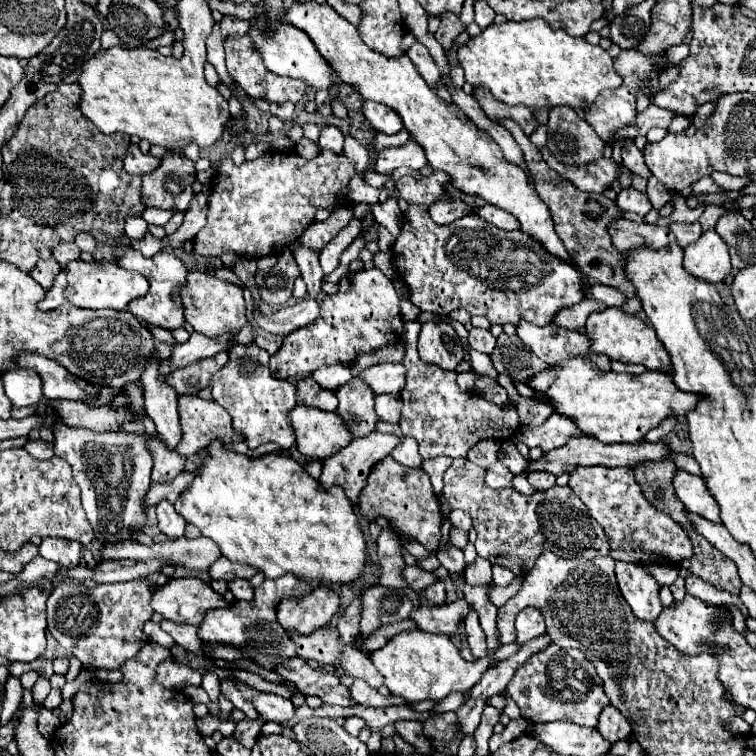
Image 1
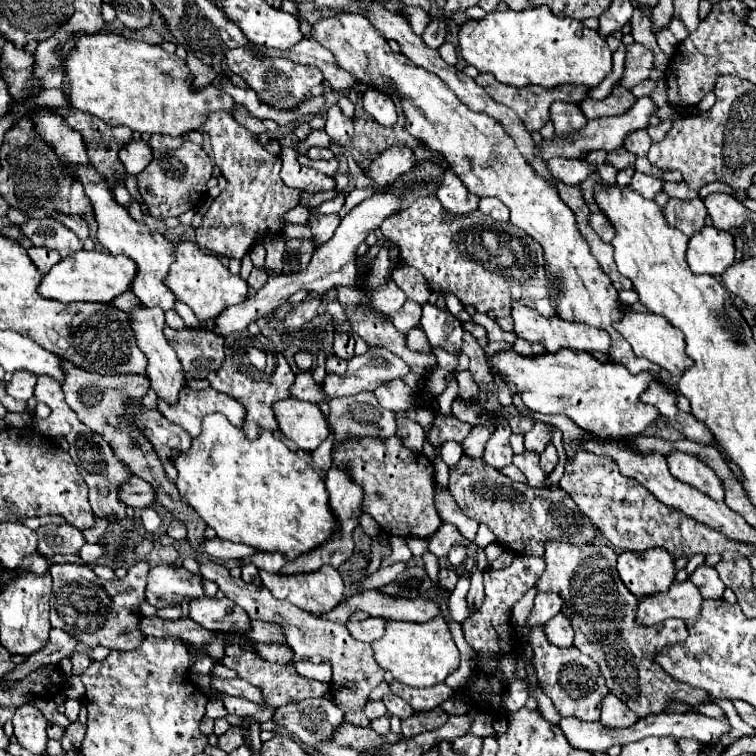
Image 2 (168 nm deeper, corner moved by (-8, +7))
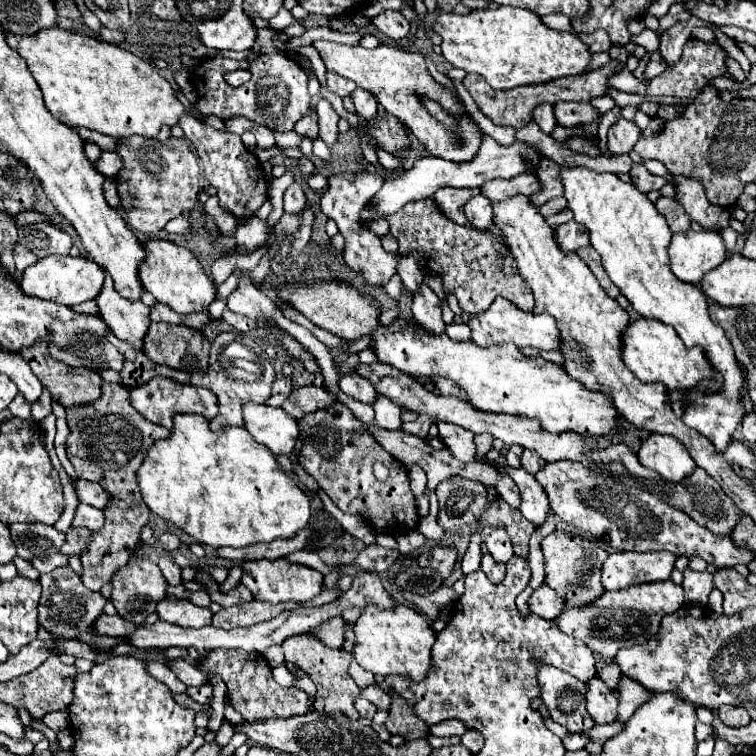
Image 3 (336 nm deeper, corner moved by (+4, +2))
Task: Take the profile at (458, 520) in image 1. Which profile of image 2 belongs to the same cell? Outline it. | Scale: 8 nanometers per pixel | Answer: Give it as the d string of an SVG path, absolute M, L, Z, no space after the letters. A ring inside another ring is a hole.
M480 525L474 543L476 543L478 547L486 547L486 545L490 545L490 543L498 543L498 537L496 537L486 525Z

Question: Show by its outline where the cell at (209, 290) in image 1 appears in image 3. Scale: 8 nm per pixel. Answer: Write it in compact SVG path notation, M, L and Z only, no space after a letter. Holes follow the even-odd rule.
M154 238L144 244L146 248L146 260L140 264L140 280L142 286L162 304L170 306L178 314L194 314L204 312L214 300L216 300L216 284L210 280L210 276L204 272L198 258L184 246L176 246L170 240Z

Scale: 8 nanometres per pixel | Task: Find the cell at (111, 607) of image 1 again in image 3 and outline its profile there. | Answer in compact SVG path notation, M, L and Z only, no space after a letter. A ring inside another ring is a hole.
M70 566L40 574L40 584L42 596L38 602L38 622L46 632L62 638L78 638L80 632L94 634L94 624L104 614L104 606L108 602L100 592L88 590L82 578Z

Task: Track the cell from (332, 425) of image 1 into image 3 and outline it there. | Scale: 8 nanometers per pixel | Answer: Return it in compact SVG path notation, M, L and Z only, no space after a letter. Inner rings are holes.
M244 404L244 428L256 442L268 446L274 454L290 454L298 440L298 420L282 408L268 404Z

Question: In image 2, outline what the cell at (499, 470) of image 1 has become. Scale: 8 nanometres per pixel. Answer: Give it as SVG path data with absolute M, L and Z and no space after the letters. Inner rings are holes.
M502 419L496 427L496 431L490 435L486 449L484 449L484 461L494 467L494 469L502 469L506 465L512 463L512 449L510 449L510 425L506 419Z

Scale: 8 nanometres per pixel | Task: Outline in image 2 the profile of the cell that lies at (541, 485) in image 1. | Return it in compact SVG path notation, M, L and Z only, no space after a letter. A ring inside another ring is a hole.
M548 443L548 447L546 447L544 453L540 455L540 467L544 469L546 475L550 475L550 473L554 471L556 463L558 463L558 451L556 451L556 447L554 447L552 443Z

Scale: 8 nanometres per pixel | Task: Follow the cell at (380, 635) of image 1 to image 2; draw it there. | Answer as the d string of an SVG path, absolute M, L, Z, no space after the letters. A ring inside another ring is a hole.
M368 617L364 621L348 621L346 623L350 635L358 641L366 641L366 643L372 643L376 639L380 639L386 631L386 619L380 619L380 617Z

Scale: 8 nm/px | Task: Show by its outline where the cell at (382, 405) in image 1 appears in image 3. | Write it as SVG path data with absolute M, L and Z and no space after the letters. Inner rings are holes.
M358 374L342 376L340 382L338 382L338 386L340 386L342 392L346 392L348 396L360 400L362 404L370 404L372 406L376 402L376 398L378 398L378 390L368 380L364 380Z

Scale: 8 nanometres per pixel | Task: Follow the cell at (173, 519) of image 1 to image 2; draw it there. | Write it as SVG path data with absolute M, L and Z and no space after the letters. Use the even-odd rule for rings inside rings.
M174 519L170 525L168 525L168 531L166 531L172 539L176 541L186 541L186 527L184 523L180 523L178 519Z

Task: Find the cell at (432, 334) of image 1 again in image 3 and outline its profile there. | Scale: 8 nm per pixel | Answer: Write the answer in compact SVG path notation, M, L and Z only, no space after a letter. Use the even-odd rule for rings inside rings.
M422 284L422 290L418 294L414 294L412 314L414 314L414 320L426 332L432 332L432 334L442 334L444 332L444 320L442 320L442 310L440 310L438 296L424 284Z

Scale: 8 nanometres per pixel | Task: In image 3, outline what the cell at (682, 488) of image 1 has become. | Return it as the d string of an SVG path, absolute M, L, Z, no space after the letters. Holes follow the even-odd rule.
M652 434L648 440L642 442L638 458L646 468L660 472L662 478L678 484L686 482L698 468L696 462L688 456L686 448L676 438L660 434Z

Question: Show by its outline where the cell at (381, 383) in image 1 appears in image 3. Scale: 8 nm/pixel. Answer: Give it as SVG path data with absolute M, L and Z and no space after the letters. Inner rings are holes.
M304 386L304 388L294 390L292 396L286 400L286 404L282 404L282 408L294 418L302 418L308 412L328 408L334 402L336 402L336 394L330 392L328 388Z

